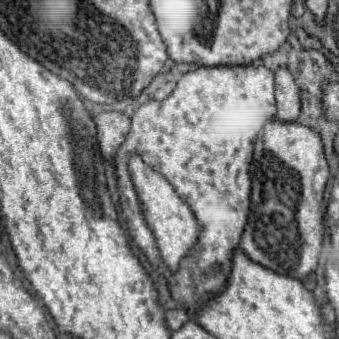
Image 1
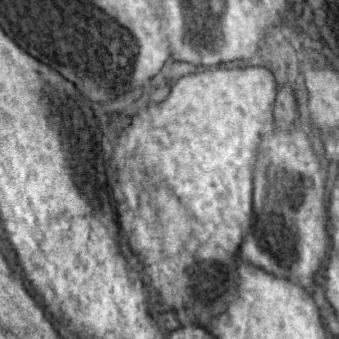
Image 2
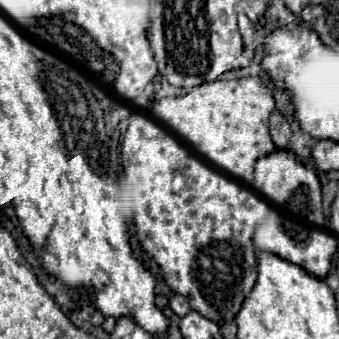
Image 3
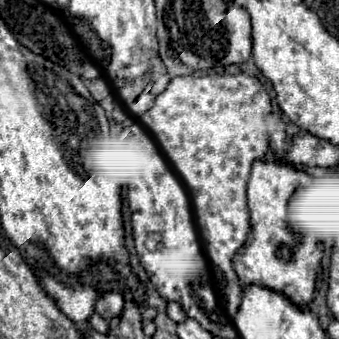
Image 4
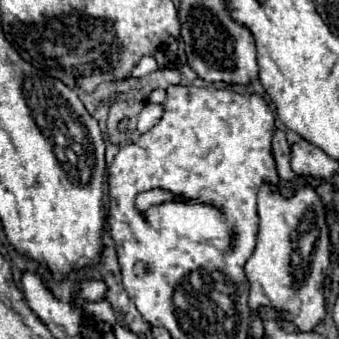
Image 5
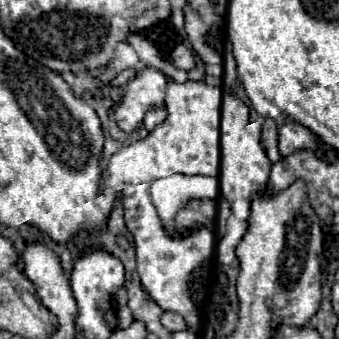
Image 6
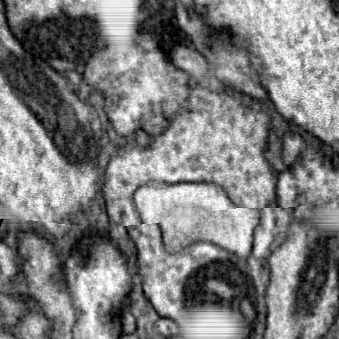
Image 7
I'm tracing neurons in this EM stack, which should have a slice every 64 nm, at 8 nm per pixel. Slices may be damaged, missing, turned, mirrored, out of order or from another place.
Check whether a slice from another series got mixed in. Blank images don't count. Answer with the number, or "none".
none

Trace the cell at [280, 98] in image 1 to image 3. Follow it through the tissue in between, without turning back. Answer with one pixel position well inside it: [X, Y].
[280, 128]

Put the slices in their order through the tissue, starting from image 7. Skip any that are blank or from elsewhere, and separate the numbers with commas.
7, 6, 5, 4, 3, 2, 1

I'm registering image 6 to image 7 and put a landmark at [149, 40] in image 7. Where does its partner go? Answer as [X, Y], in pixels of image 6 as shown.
[144, 39]

